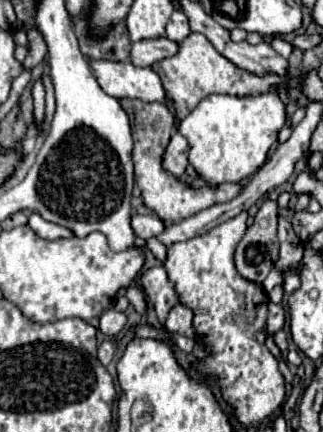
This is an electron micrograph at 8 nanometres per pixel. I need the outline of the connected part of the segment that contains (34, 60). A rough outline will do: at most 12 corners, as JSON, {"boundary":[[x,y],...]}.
{"boundary":[[38,29],[28,31],[30,53],[24,69],[34,69],[46,55],[44,39]]}

